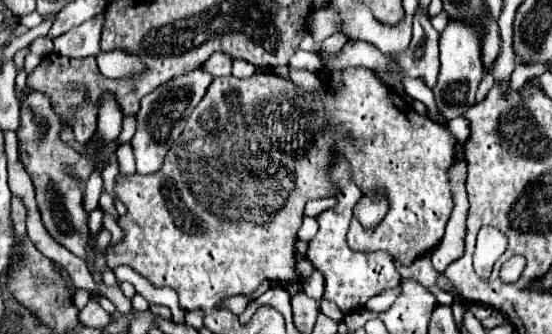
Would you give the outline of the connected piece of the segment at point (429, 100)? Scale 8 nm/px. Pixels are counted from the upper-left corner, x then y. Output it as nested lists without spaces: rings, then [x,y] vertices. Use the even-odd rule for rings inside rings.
[[[401,77],[403,81],[403,89],[405,89],[405,93],[409,95],[409,97],[413,97],[413,99],[417,99],[417,101],[421,101],[429,111],[431,111],[431,115],[437,119],[437,121],[443,121],[445,123],[445,119],[441,119],[441,115],[437,113],[437,109],[435,109],[435,99],[433,99],[433,93],[431,93],[431,89],[427,89],[421,81],[417,81],[417,79],[413,79],[413,77]]]

